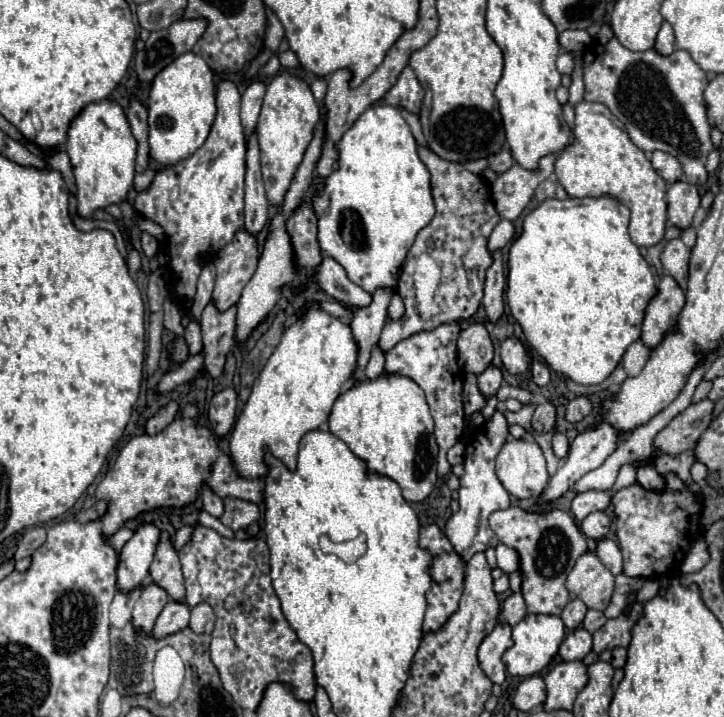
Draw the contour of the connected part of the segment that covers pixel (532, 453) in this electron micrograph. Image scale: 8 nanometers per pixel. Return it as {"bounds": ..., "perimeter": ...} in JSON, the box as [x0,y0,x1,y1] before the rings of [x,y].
{"bounds":[496,436,548,498],"perimeter":[[[532,436],[510,440],[496,458],[496,474],[502,486],[516,498],[538,498],[548,486],[546,460]]]}

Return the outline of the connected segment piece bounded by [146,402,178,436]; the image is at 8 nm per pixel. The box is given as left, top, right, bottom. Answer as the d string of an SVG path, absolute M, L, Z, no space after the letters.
M170 402L168 406L162 406L160 412L158 412L156 416L152 416L152 418L146 422L146 432L148 432L150 436L162 432L162 430L174 420L176 410L178 410L178 404L176 404L176 402Z

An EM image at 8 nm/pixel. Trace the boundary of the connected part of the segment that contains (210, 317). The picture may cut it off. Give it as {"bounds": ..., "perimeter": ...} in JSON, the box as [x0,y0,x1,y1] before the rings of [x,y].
{"bounds":[200,302,236,378],"perimeter":[[[210,302],[200,318],[202,324],[202,342],[204,342],[204,366],[206,372],[216,378],[222,374],[228,352],[234,346],[234,328],[236,328],[236,306],[220,312],[214,302]]]}

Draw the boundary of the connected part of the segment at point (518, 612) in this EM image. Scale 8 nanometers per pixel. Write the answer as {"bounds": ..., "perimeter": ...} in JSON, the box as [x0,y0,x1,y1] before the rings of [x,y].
{"bounds":[498,594,526,626],"perimeter":[[[512,594],[512,596],[508,596],[508,598],[502,602],[502,610],[500,610],[498,622],[500,622],[500,624],[514,626],[514,624],[518,624],[524,616],[526,616],[526,604],[524,604],[522,594]]]}

